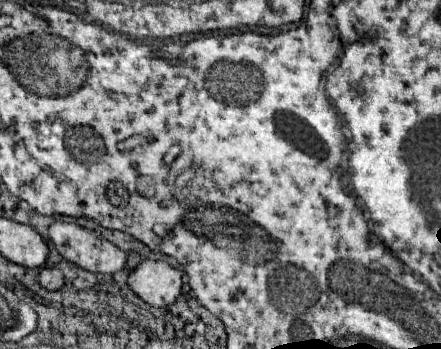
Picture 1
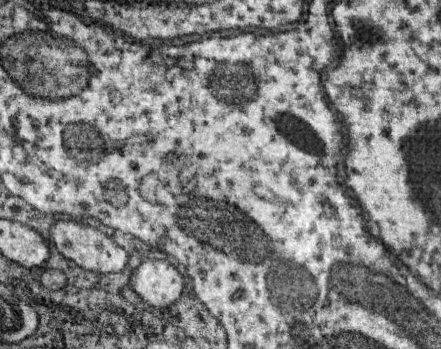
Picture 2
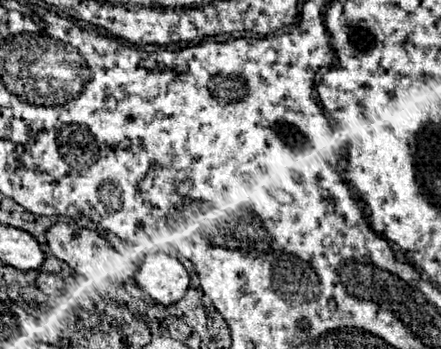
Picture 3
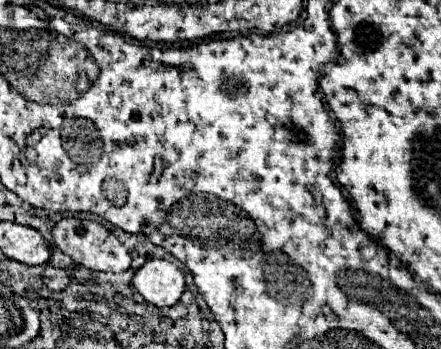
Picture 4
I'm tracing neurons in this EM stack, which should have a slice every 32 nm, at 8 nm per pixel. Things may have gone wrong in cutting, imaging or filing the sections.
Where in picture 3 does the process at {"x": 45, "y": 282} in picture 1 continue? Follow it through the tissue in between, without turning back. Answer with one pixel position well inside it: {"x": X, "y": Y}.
{"x": 49, "y": 283}

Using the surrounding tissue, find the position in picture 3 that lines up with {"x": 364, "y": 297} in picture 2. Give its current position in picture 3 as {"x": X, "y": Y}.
{"x": 369, "y": 293}

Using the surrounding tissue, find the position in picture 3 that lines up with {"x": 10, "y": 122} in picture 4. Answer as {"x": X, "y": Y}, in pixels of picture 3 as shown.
{"x": 5, "y": 126}

